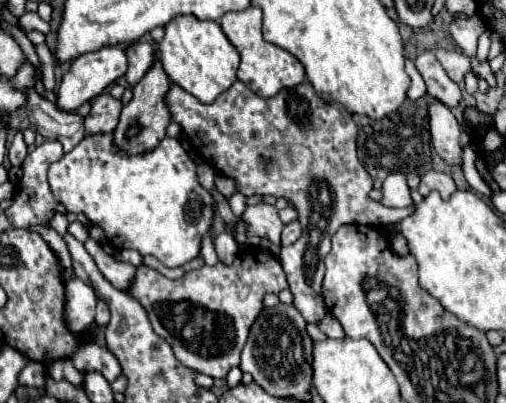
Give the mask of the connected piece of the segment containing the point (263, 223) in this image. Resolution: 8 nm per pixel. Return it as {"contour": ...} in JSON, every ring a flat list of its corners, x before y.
{"contour":[[260,202,260,204,254,204,254,206,246,206,244,214,238,220,244,222,248,236,268,238,270,242,280,246,280,232,284,228,284,224,278,218,276,206,270,206,266,202]]}

